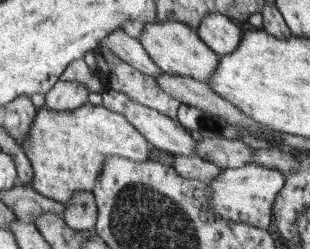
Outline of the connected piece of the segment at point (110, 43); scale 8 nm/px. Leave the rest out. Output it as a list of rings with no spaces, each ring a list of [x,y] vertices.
[[[114,30],[112,34],[108,34],[106,38],[102,38],[102,44],[98,46],[98,50],[110,50],[112,54],[116,54],[118,58],[122,58],[124,64],[130,64],[132,68],[138,68],[142,74],[154,78],[164,74],[148,56],[148,52],[144,50],[142,42],[136,38],[130,38],[126,32],[122,30]]]

